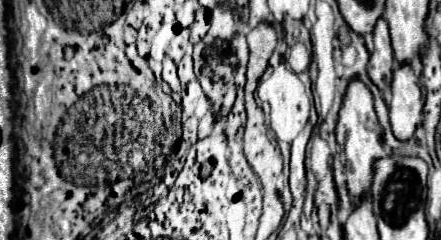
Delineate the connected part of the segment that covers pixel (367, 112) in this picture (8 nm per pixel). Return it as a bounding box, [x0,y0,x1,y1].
[336,79,384,201]

